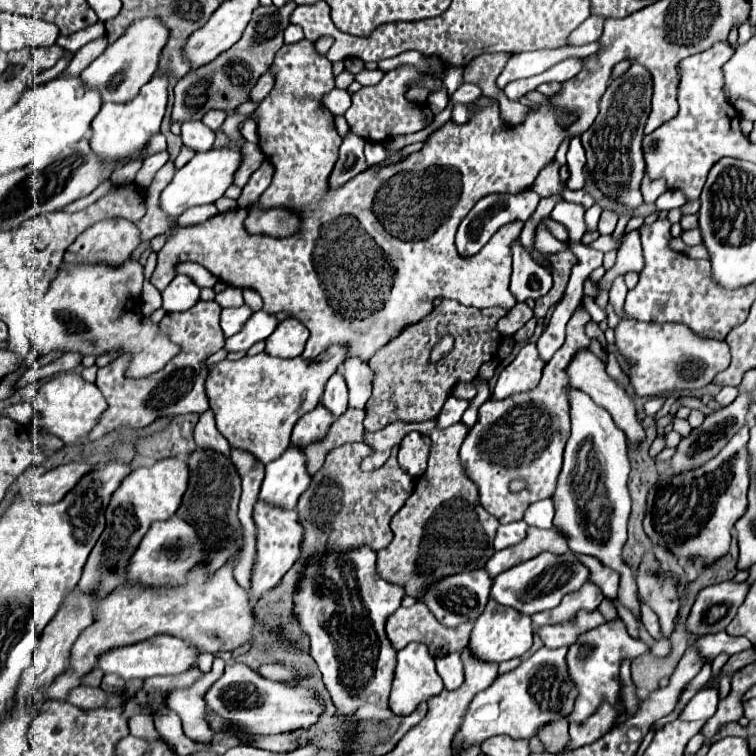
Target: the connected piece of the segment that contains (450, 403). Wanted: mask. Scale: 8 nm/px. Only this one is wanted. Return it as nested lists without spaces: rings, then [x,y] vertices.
[[[449,397],[437,417],[437,426],[439,428],[447,428],[452,424],[458,423],[469,404],[469,401]]]

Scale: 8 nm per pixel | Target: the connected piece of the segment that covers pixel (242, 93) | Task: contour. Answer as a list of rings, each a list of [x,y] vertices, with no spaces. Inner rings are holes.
[[[288,2],[284,8],[260,6],[252,14],[242,38],[222,52],[212,62],[200,66],[198,70],[190,70],[184,78],[178,80],[174,86],[174,108],[172,108],[172,122],[188,122],[188,120],[202,120],[208,110],[224,110],[234,112],[240,104],[250,100],[250,90],[258,82],[258,78],[272,66],[274,54],[280,50],[282,34],[290,24],[290,14],[296,8],[294,2]]]

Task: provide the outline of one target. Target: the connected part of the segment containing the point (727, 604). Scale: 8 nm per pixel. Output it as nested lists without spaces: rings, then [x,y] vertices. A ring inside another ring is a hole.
[[[732,580],[704,588],[692,606],[690,618],[686,622],[686,632],[706,636],[706,634],[714,634],[714,632],[724,630],[728,626],[728,622],[736,616],[736,610],[744,602],[748,590],[750,590],[748,582],[738,584]],[[712,606],[724,606],[726,614],[724,614],[724,618],[708,624],[706,618],[708,618],[708,612]]]

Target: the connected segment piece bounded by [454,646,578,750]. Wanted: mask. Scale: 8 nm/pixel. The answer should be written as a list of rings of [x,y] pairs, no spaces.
[[[544,646],[512,672],[498,676],[490,688],[476,694],[460,730],[456,732],[454,746],[462,746],[462,750],[466,750],[468,746],[498,734],[506,734],[514,740],[530,740],[548,722],[568,718],[574,710],[578,688],[568,674],[566,652],[566,648],[550,650]]]

